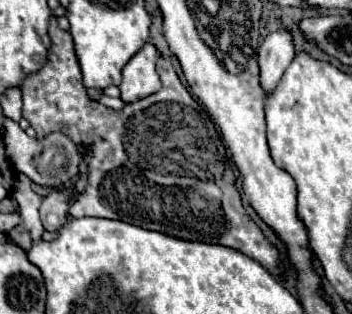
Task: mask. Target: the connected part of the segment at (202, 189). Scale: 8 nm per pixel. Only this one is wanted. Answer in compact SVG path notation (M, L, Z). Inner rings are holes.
M56 17L50 19L50 39L52 47L48 53L48 63L34 75L28 75L22 83L22 97L24 97L24 111L22 115L30 121L36 129L38 137L48 135L50 131L62 131L72 141L78 141L84 151L92 151L90 161L90 175L88 187L78 197L78 201L70 207L72 217L106 217L106 219L120 219L142 229L158 231L170 237L186 239L186 241L202 241L224 245L236 249L250 259L258 261L270 275L280 277L284 273L280 251L272 245L260 231L260 227L248 217L242 207L240 193L234 183L234 173L226 155L226 147L220 141L216 125L212 123L210 115L204 107L200 107L188 89L178 79L172 63L164 57L158 57L156 71L162 79L162 89L150 97L144 97L136 103L124 105L124 109L114 111L104 107L98 101L92 101L82 85L82 71L76 59L72 35L58 27Z

